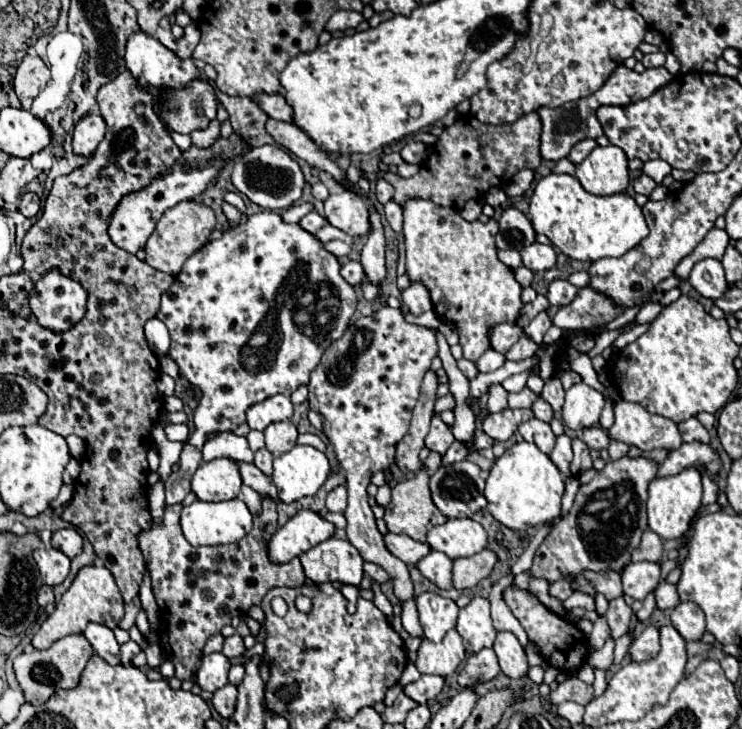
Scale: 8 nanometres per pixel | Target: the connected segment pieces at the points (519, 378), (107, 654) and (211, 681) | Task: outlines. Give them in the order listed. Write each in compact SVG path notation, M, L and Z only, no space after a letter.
M527 370L507 378L501 384L509 393L517 393L526 386L530 375L530 370Z
M89 623L83 635L87 637L87 641L99 657L103 657L111 665L119 665L119 643L107 625Z
M211 653L203 657L203 663L197 671L197 685L203 691L217 691L229 683L227 673L229 673L229 659L223 653Z

